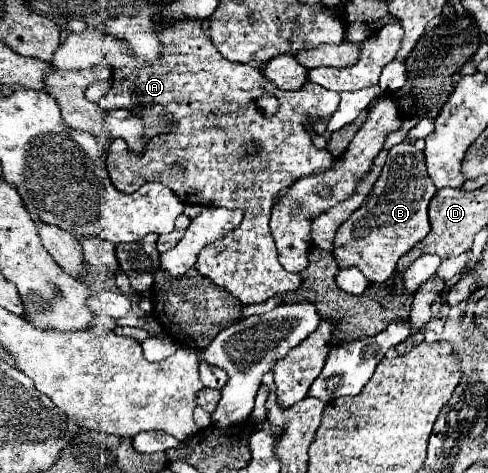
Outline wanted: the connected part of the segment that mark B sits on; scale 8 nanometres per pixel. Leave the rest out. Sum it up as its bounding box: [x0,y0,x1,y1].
[332,143,436,283]

